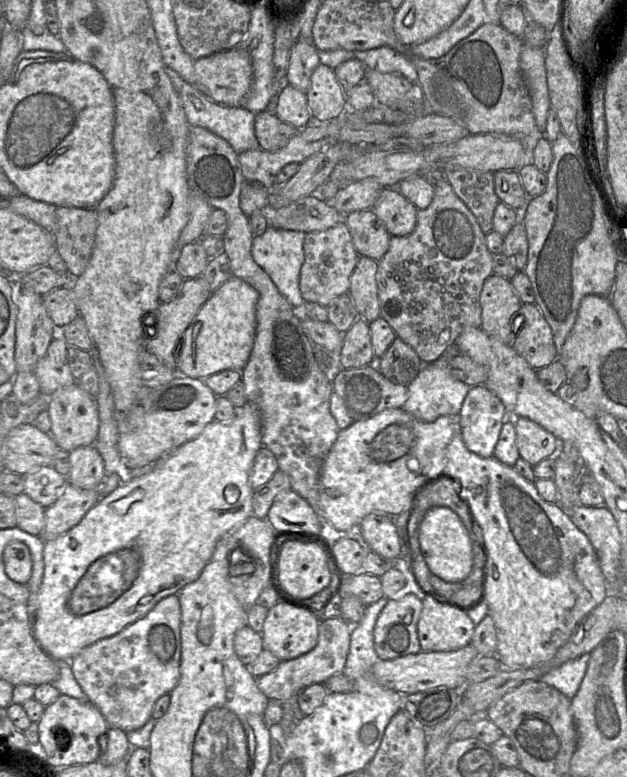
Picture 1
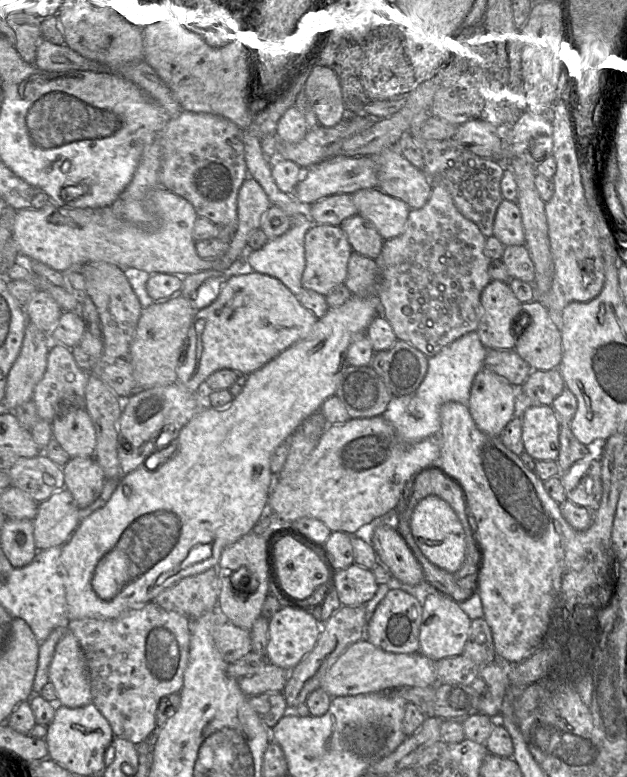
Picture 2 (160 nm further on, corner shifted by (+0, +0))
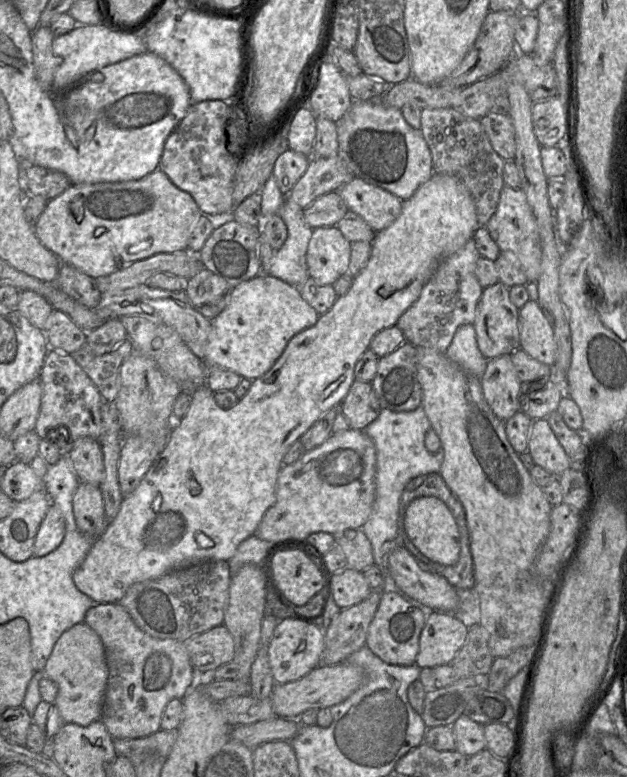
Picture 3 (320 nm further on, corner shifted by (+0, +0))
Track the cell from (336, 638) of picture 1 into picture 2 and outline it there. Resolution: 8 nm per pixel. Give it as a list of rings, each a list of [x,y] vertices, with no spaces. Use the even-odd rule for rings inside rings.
[[[267,662],[257,673],[239,678],[238,685],[248,697],[264,693],[283,692],[289,673],[290,671]]]

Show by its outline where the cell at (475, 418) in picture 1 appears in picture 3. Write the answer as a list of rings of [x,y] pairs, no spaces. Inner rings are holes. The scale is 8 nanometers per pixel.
[[[511,354],[488,359],[480,381],[484,398],[498,418],[506,421],[520,410],[521,382],[516,375]]]

